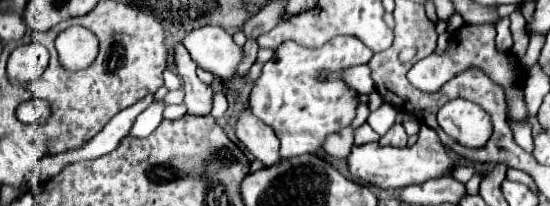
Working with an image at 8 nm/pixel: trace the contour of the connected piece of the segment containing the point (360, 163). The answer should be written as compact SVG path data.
M420 127L418 141L412 147L382 147L378 143L366 143L366 145L354 145L348 155L348 169L354 177L360 181L380 187L380 189L398 189L408 187L414 183L424 183L434 177L442 177L452 167L448 151L438 141L438 135L430 127Z

